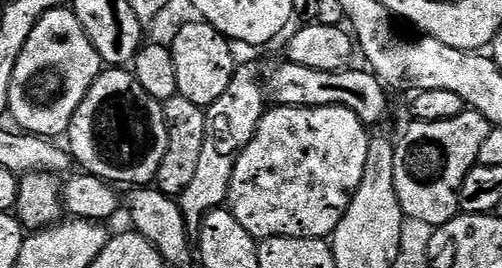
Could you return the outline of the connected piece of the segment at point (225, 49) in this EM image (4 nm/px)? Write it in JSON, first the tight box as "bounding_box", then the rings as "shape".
{"bounding_box":[170,21,238,109],"shape":[[[195,21],[177,29],[177,36],[170,44],[174,57],[174,73],[178,77],[176,93],[186,97],[186,101],[194,101],[194,105],[207,109],[226,93],[230,81],[234,81],[234,73],[238,60],[232,50],[233,44],[218,29],[209,23]]]}

